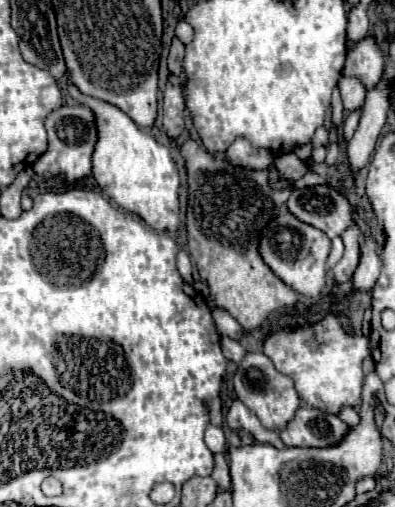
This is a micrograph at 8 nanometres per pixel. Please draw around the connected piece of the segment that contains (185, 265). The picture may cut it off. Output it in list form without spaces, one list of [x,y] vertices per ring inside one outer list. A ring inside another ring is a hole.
[[[183,250],[177,254],[177,270],[179,270],[181,278],[183,278],[187,284],[193,282],[193,276],[191,276],[191,260],[189,260],[189,256],[187,256]]]

